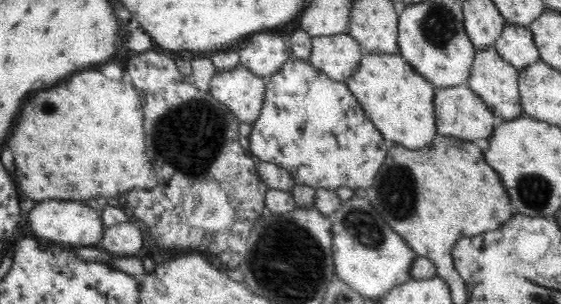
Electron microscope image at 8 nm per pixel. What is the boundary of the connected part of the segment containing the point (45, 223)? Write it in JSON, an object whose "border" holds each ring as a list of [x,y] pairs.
{"border":[[[40,202],[28,212],[28,224],[34,237],[65,247],[88,247],[101,242],[105,226],[100,211],[83,202]]]}

